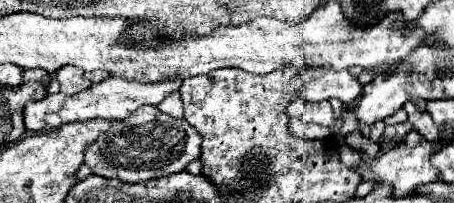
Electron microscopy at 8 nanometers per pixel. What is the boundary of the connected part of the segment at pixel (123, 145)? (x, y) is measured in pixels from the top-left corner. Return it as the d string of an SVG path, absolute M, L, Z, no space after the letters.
M145 105L127 119L113 121L113 127L107 133L101 133L99 139L87 147L85 163L95 175L127 183L141 183L179 173L199 155L201 135L185 119L175 119L167 113L161 113L153 105Z

